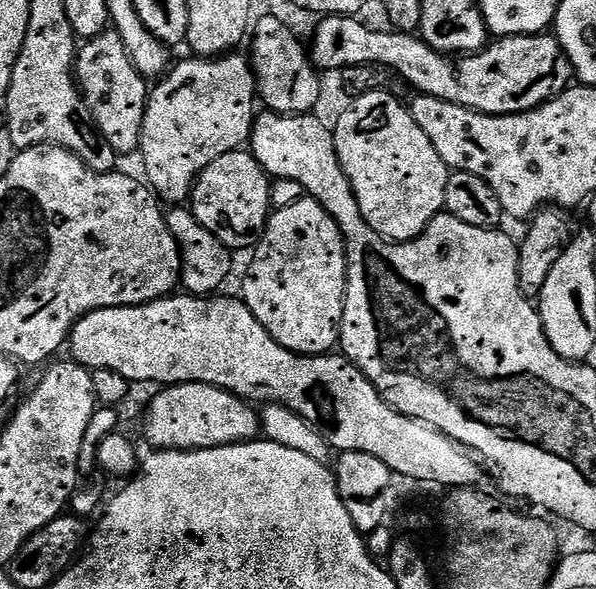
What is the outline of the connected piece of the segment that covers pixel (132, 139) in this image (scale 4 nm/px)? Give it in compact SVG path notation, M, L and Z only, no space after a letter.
M107 31L96 35L77 50L76 80L88 111L92 111L92 119L104 139L112 143L115 153L137 154L142 143L148 81L136 71L118 33Z

